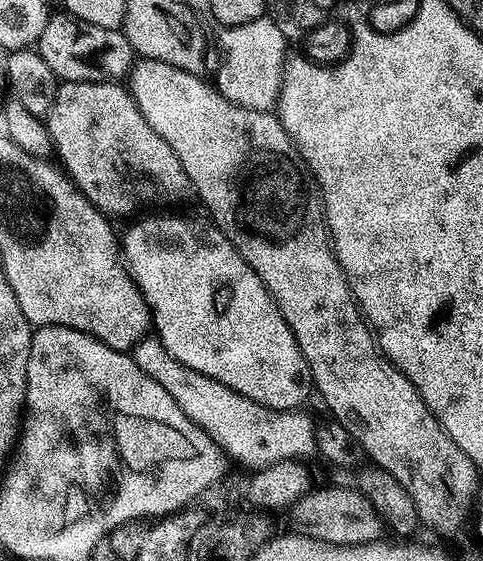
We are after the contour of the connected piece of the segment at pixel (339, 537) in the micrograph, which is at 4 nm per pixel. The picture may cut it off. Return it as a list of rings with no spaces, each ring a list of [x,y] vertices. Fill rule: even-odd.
[[[343,486],[312,489],[293,506],[296,522],[304,533],[331,545],[363,545],[378,543],[384,536],[385,523],[372,503],[358,489]]]

